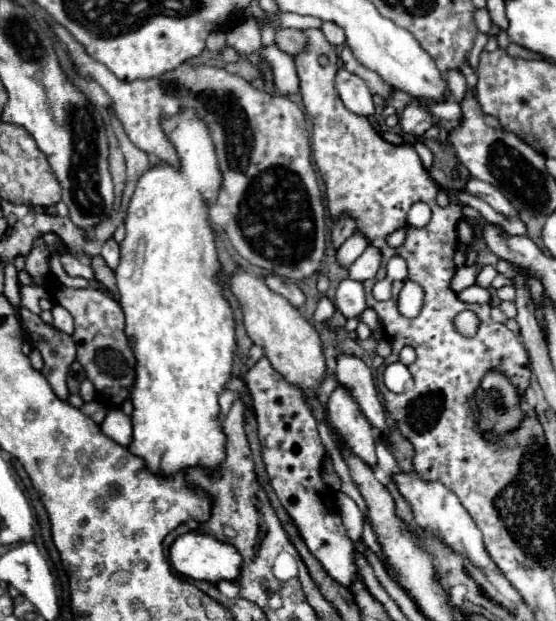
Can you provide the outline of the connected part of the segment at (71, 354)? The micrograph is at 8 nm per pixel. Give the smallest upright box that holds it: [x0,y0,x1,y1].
[20,307,76,401]

